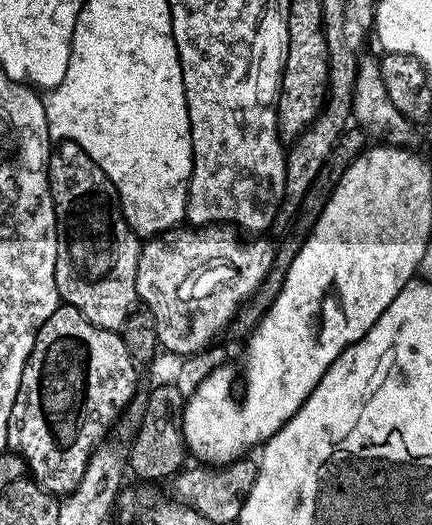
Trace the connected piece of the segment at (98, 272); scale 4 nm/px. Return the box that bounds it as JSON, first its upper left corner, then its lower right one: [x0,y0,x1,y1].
[49,140,142,332]

